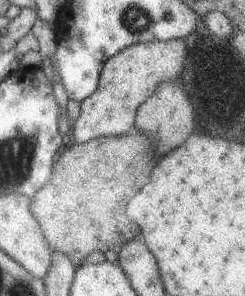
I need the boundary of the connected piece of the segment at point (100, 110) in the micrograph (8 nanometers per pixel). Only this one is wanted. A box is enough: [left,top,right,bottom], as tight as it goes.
[71,38,186,144]

